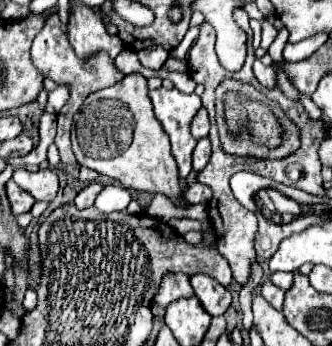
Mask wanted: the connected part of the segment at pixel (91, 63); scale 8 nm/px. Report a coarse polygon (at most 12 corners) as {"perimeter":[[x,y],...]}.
{"perimeter":[[58,16],[36,36],[34,66],[70,86],[58,114],[62,164],[78,166],[68,132],[88,94],[124,78],[104,52],[76,58]]}

